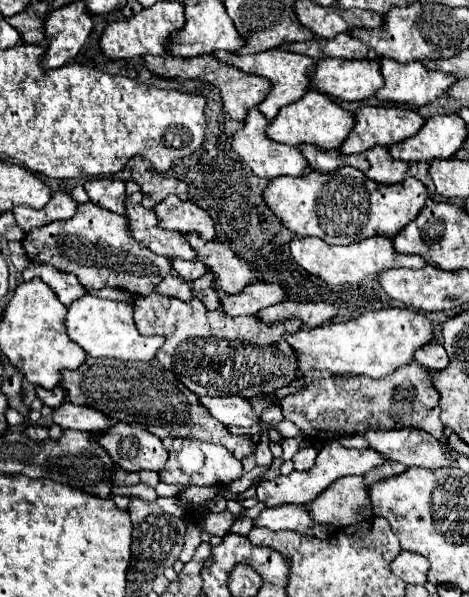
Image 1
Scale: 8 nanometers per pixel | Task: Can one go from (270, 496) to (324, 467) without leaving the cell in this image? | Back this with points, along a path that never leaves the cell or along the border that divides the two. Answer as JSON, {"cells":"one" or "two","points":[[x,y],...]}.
{"cells":"one","points":[[302,494]]}

